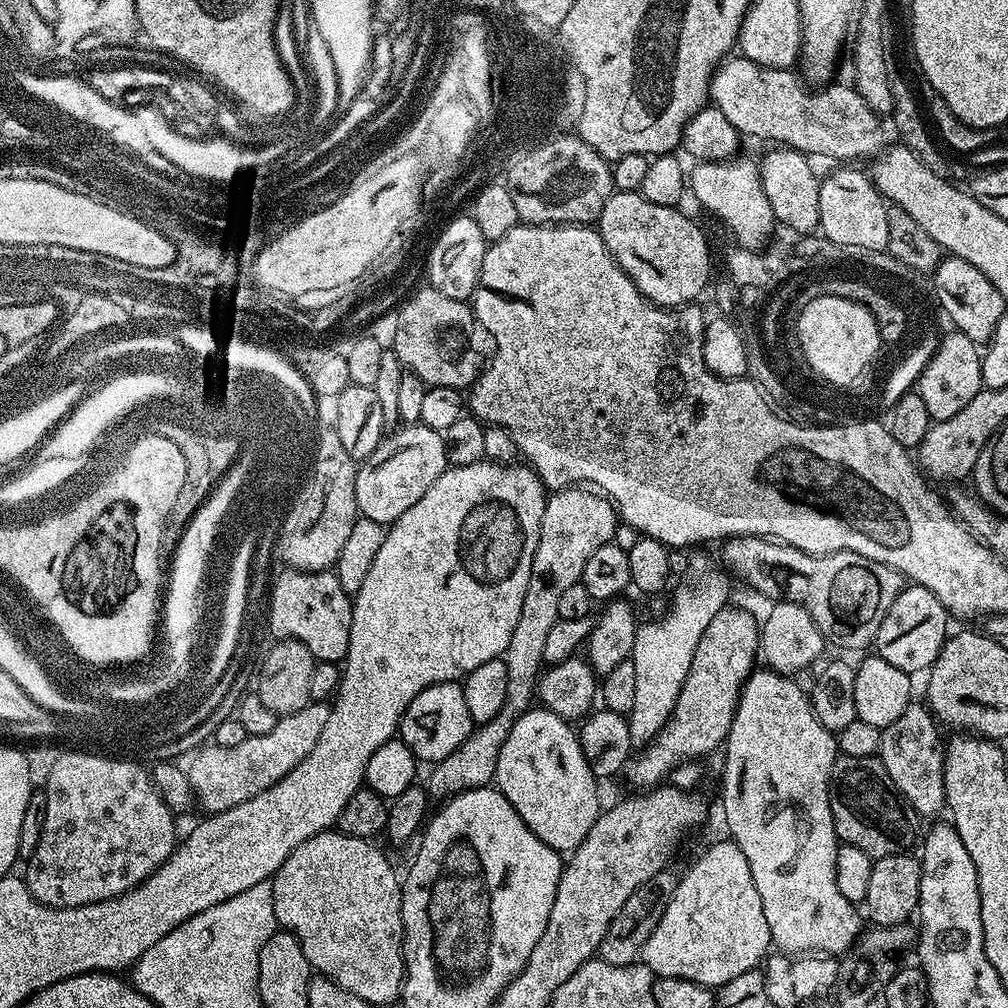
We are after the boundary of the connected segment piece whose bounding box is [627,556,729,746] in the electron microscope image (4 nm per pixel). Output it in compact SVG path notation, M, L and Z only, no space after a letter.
M696 556L691 561L691 571L683 583L673 594L672 605L661 620L641 623L636 629L630 659L638 690L634 694L632 711L627 713L630 738L636 746L649 744L664 729L664 724L672 716L674 702L678 702L682 682L686 682L698 638L702 638L706 626L710 626L710 618L714 618L714 614L721 612L729 603L725 580L716 569L708 568L708 560L704 556Z

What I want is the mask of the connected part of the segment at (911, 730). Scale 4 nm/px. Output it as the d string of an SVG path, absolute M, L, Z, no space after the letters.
M913 700L901 717L881 731L878 758L883 762L891 782L921 817L928 818L945 807L944 749L939 725L927 705Z

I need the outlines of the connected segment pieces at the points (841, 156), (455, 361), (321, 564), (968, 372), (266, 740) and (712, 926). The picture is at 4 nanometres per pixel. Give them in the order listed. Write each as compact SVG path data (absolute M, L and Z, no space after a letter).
M742 54L733 55L725 59L712 76L711 103L718 110L722 110L722 114L726 114L730 126L737 128L741 137L757 136L760 140L773 140L773 145L793 148L795 152L803 152L809 158L829 156L836 160L832 162L860 162L856 160L867 161L884 151L884 124L880 121L883 119L868 105L866 98L856 92L851 83L832 82L815 88L794 73L795 71L787 68L767 68L746 59Z
M431 286L418 291L413 291L413 296L404 300L395 313L396 333L392 340L396 343L397 358L407 371L433 388L471 389L482 371L482 360L480 364L480 356L476 353L478 325L471 303L446 298L446 294Z
M334 430L324 432L320 437L318 446L318 459L321 462L316 468L316 473L303 485L302 494L297 495L291 502L291 508L280 528L278 551L285 560L288 568L298 568L302 572L326 572L335 569L338 554L342 554L344 545L350 535L350 529L358 518L356 510L356 495L354 482L356 481L357 461L346 454L346 446L342 446L342 438Z
M955 330L944 334L938 348L921 373L916 391L926 405L926 410L934 422L945 421L958 414L983 389L981 378L982 352L972 339Z
M311 702L294 714L279 717L270 734L247 736L238 742L238 746L202 749L193 758L192 765L186 768L195 803L201 804L205 813L215 814L254 798L254 794L262 794L262 790L286 778L286 774L290 774L290 770L294 770L310 750L314 750L314 742L318 742L331 713L327 703Z
M731 838L723 839L710 845L689 866L688 873L679 877L665 913L643 946L640 960L653 977L686 978L715 989L738 978L738 974L753 971L769 955L773 947L772 935L766 913L762 910L762 898L758 898L758 886L754 886L754 878L750 874L750 862L746 862L746 854L742 854Z

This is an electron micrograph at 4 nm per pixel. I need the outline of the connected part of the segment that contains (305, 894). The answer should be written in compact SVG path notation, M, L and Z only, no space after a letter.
M339 830L323 832L295 848L290 854L290 858L286 858L286 862L282 862L282 866L272 877L270 883L274 894L276 923L283 931L294 934L294 938L298 938L298 942L302 946L302 954L306 954L306 962L310 962L313 973L334 981L350 994L362 998L369 1006L376 1006L376 1004L388 1004L391 1000L399 1001L401 999L404 987L404 927L402 926L402 898L400 897L401 877L398 872L396 876L391 862L378 849L371 848L372 846L369 841L348 836Z

